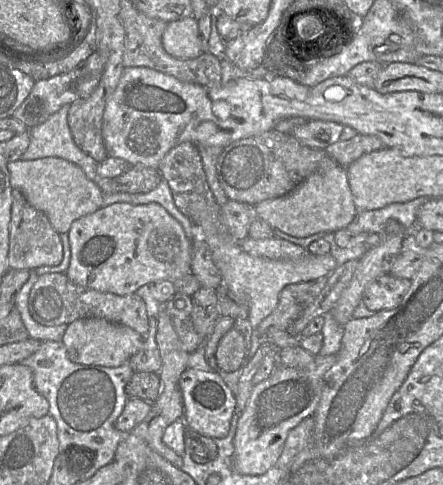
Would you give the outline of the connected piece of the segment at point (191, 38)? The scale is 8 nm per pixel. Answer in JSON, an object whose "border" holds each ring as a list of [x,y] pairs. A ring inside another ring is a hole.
{"border":[[[191,16],[167,23],[162,45],[169,55],[177,59],[189,60],[199,57],[203,51],[198,21]]]}

